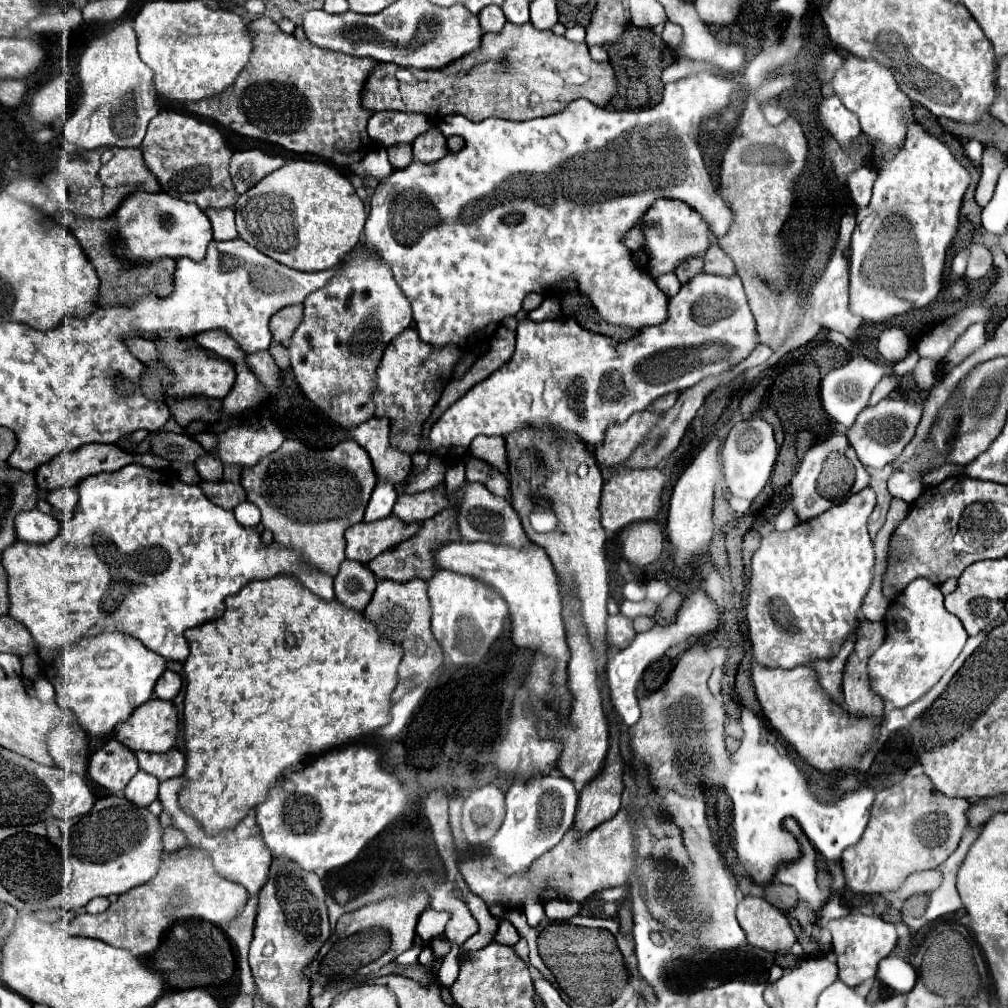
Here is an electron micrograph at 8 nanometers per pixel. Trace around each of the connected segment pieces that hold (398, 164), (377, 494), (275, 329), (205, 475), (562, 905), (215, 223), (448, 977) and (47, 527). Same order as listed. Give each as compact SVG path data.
M396 144L396 146L388 148L386 152L388 152L390 164L392 164L394 168L406 168L406 166L412 162L412 146Z
M378 480L378 484L376 484L376 488L374 488L374 492L372 492L372 498L370 498L370 502L368 502L364 520L366 520L366 522L374 522L374 520L382 520L382 518L390 516L396 498L398 498L398 494L396 494L394 484L392 484L392 482L382 482L382 480Z
M298 304L298 306L286 306L282 312L274 314L274 318L270 320L270 330L276 342L284 342L292 338L294 330L302 322L302 310L304 306Z
M206 454L202 458L198 458L198 464L194 464L200 478L208 480L208 482L220 482L222 480L222 462L218 462L218 458Z
M546 900L544 910L552 922L560 922L560 920L566 920L566 918L574 916L576 912L580 912L580 906L570 906L570 902L566 902L566 900Z
M208 208L206 214L208 214L212 228L214 228L214 240L234 240L234 238L238 238L232 208L220 208L220 210Z
M454 942L451 943L451 951L443 958L441 967L438 972L438 979L442 986L450 987L456 980L460 962L458 959L459 946Z
M28 510L18 514L16 530L18 540L44 544L50 542L60 532L60 522L52 514L44 514L40 510Z

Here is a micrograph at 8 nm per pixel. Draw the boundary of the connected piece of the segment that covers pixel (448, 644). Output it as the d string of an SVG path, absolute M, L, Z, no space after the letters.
M436 570L434 578L428 582L428 596L432 608L432 634L444 650L444 656L450 664L480 664L488 654L494 640L504 628L508 616L506 600L490 590L490 586L450 570Z

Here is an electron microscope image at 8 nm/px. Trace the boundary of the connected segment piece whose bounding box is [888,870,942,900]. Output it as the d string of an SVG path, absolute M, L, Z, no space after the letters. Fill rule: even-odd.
M930 870L930 872L918 872L918 874L912 874L904 880L904 884L896 890L896 892L890 892L888 894L888 900L890 898L896 898L896 900L906 900L908 896L912 894L920 894L920 892L932 892L938 888L938 882L942 882L942 874L938 870Z

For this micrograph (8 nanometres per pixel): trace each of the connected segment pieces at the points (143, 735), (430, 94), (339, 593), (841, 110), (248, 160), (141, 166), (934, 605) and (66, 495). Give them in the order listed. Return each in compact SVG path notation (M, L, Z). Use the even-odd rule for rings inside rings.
M152 698L146 706L134 710L128 722L116 730L116 740L138 752L168 752L178 736L178 712L172 702Z
M506 22L502 32L484 34L480 50L452 62L446 70L410 70L396 64L378 64L366 82L362 102L376 112L424 112L434 124L440 124L448 114L462 114L472 122L492 116L532 120L556 114L576 98L588 98L594 104L606 106L614 94L616 76L612 66L594 62L584 42L570 42L550 30L536 30L530 22L522 26ZM572 66L588 76L586 84L566 84L560 74Z
M344 560L338 576L334 578L336 600L356 612L364 612L376 590L376 578L366 564Z
M830 96L820 102L820 122L846 152L852 152L852 146L860 138L862 128L858 126L858 118L854 118L854 114L842 106L840 98Z
M246 150L246 152L234 152L230 160L230 178L234 184L236 194L244 194L250 190L258 180L268 176L270 172L284 166L284 158L270 156L262 150Z
M98 148L84 152L74 160L62 162L62 178L68 184L68 204L66 208L82 218L108 218L126 196L134 192L160 192L160 184L150 168L144 164L140 148Z
M916 578L890 604L884 616L886 638L868 660L872 690L890 708L904 708L924 696L952 666L966 644L962 622L944 608L944 596L938 586L926 578Z
M60 488L54 492L48 492L48 502L60 512L74 512L78 502L78 492L74 488Z

